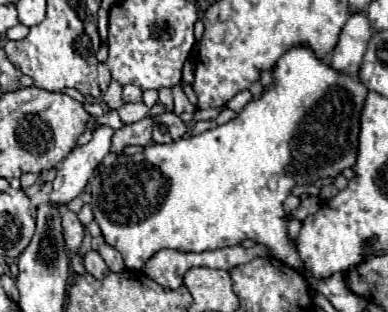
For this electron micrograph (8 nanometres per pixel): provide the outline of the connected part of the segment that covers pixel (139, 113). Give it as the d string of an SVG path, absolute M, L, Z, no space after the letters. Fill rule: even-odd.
M138 102L138 104L124 104L124 106L118 110L120 120L122 120L124 124L138 122L138 120L146 118L146 116L148 116L148 112L150 112L150 108L148 108L146 104L142 104L142 102Z

